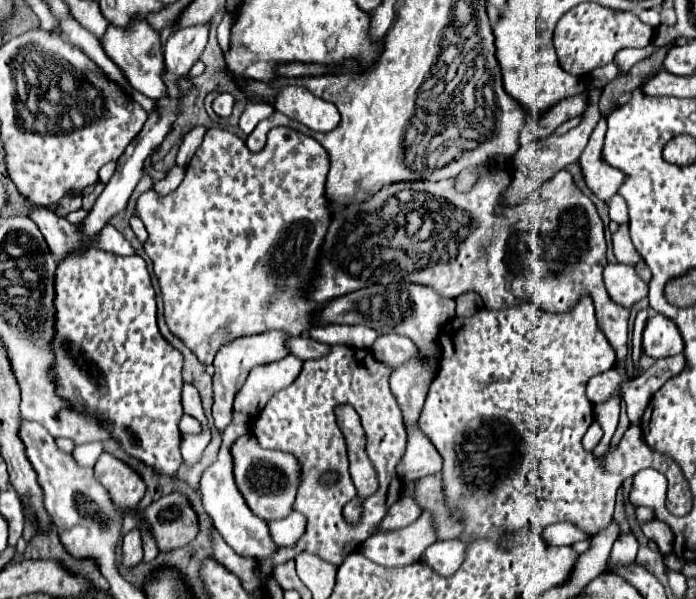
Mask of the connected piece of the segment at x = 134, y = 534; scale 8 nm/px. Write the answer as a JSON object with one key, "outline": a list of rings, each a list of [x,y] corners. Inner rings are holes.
{"outline":[[[133,528],[123,536],[123,564],[125,566],[137,566],[143,560],[143,542],[139,528]]]}

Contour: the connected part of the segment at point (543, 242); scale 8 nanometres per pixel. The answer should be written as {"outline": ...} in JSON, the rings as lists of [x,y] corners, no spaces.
{"outline":[[[481,170],[479,182],[473,186],[471,192],[465,194],[453,190],[453,180],[455,178],[443,182],[391,184],[361,206],[349,206],[335,212],[329,232],[325,236],[325,244],[321,248],[317,278],[309,286],[309,296],[315,298],[315,302],[319,304],[327,304],[333,298],[345,296],[371,284],[419,282],[435,288],[439,294],[449,298],[455,298],[463,292],[477,292],[481,294],[489,310],[503,310],[515,306],[517,302],[533,302],[541,310],[561,314],[569,312],[581,300],[581,296],[589,294],[597,310],[601,332],[613,346],[617,362],[625,364],[629,308],[613,302],[605,290],[601,276],[603,268],[607,266],[603,222],[593,202],[575,186],[571,174],[567,170],[557,172],[551,180],[544,182],[539,190],[531,192],[521,204],[509,208],[501,206],[501,192],[511,182],[511,170]]]}

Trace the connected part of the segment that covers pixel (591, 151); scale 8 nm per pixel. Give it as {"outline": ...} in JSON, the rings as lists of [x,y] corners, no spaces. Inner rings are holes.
{"outline":[[[602,117],[589,138],[587,148],[581,154],[581,160],[579,160],[587,188],[603,202],[609,202],[609,198],[613,198],[613,194],[623,184],[623,174],[603,162],[602,149],[606,131],[607,119]]]}

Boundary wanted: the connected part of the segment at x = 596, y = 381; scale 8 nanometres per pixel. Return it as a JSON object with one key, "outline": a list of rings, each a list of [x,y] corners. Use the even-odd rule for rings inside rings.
{"outline":[[[611,368],[603,374],[597,374],[589,380],[587,384],[587,398],[591,400],[592,404],[601,404],[601,402],[607,402],[615,392],[619,392],[625,384],[625,376],[617,370],[617,368]]]}

